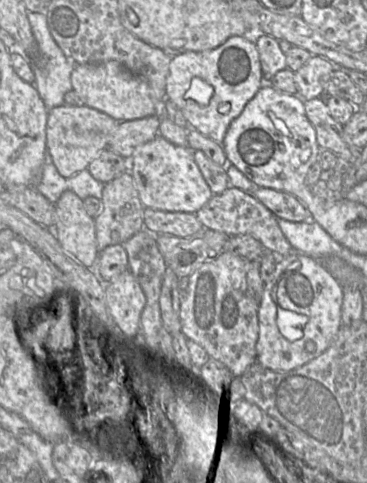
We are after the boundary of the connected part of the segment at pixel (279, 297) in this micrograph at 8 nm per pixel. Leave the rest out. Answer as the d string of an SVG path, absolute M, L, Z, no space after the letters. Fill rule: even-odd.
M303 253L278 257L258 307L257 362L276 372L303 366L320 356L341 326L343 287L321 261Z

